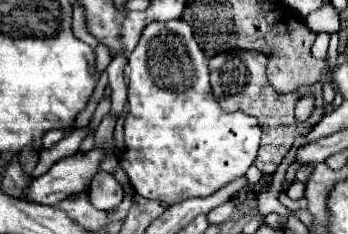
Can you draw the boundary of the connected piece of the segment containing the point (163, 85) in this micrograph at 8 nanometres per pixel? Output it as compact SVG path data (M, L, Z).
M171 19L167 23L153 21L147 25L129 57L129 67L131 109L125 119L125 153L121 163L135 193L147 199L163 199L167 205L173 205L189 197L211 195L231 179L247 173L259 149L259 123L245 113L223 113L219 103L215 103L209 85L207 57L197 45L187 21Z

